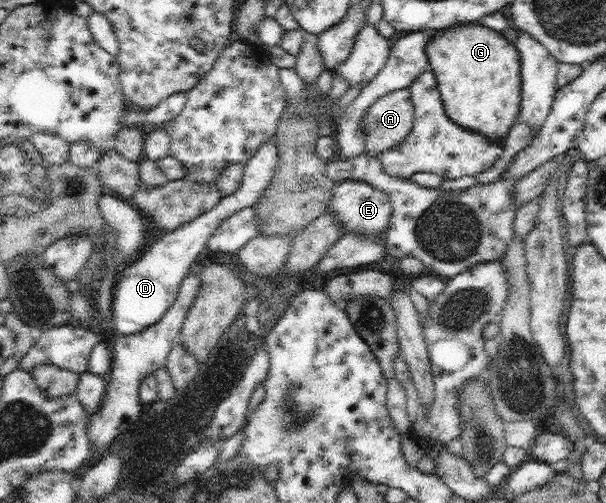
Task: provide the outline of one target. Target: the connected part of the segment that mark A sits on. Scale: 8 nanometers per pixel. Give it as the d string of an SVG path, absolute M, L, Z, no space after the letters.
M400 89L373 103L361 118L367 155L379 156L403 143L411 133L414 107L410 91Z

